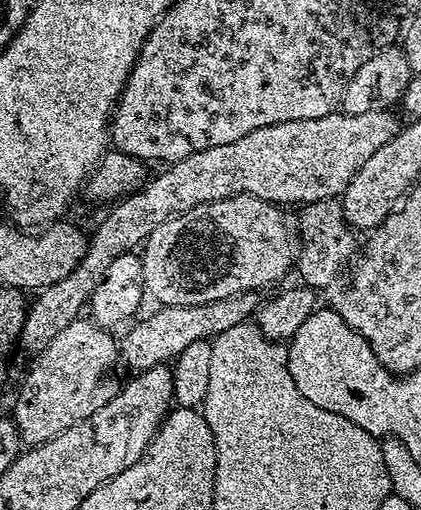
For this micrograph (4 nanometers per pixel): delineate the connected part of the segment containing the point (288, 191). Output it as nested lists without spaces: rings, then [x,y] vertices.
[[[391,109],[370,111],[369,113],[332,113],[325,117],[313,117],[312,119],[298,119],[297,121],[281,121],[277,125],[265,125],[261,129],[253,129],[245,133],[245,137],[237,137],[237,141],[229,141],[225,145],[213,145],[209,149],[201,149],[197,153],[189,153],[189,157],[181,157],[181,161],[172,163],[162,168],[159,176],[148,178],[139,190],[132,195],[124,195],[114,204],[115,207],[99,223],[95,232],[90,232],[86,253],[81,257],[77,269],[69,273],[69,277],[61,277],[53,285],[42,288],[34,300],[30,300],[27,317],[23,322],[23,334],[21,347],[30,353],[38,353],[65,329],[72,320],[78,318],[82,311],[91,302],[94,289],[105,277],[109,265],[121,254],[134,252],[136,248],[147,242],[153,229],[161,226],[172,215],[180,215],[189,209],[193,209],[198,203],[212,203],[228,199],[230,195],[253,195],[261,197],[266,203],[284,205],[283,203],[316,203],[322,199],[333,199],[342,196],[347,188],[347,182],[389,141],[400,129],[401,120],[395,116]]]

